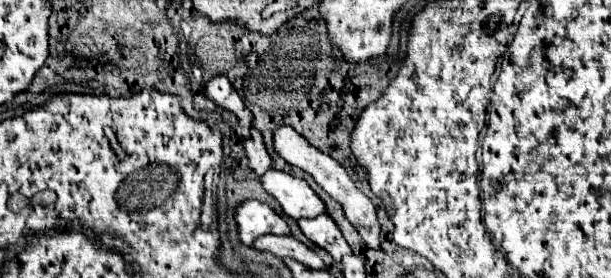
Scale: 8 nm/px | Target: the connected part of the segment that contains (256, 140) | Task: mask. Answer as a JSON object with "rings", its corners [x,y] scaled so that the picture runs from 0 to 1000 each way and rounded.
{"rings":[[[421,464],[411,471],[411,500],[404,500],[398,514],[401,529],[401,558],[408,572],[408,601],[411,615],[417,615],[421,629],[430,629],[437,608],[444,608],[444,572],[440,550],[430,522],[430,493],[421,478]]]}

